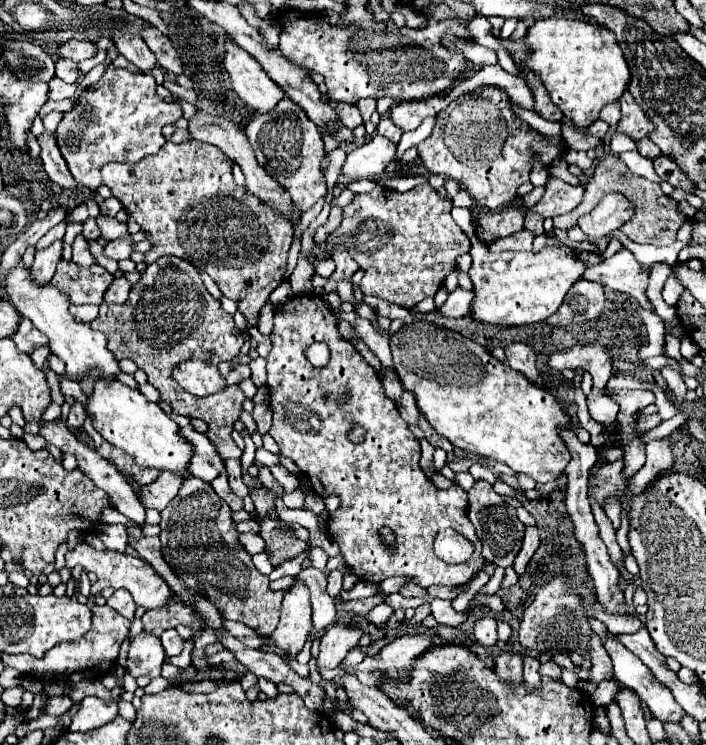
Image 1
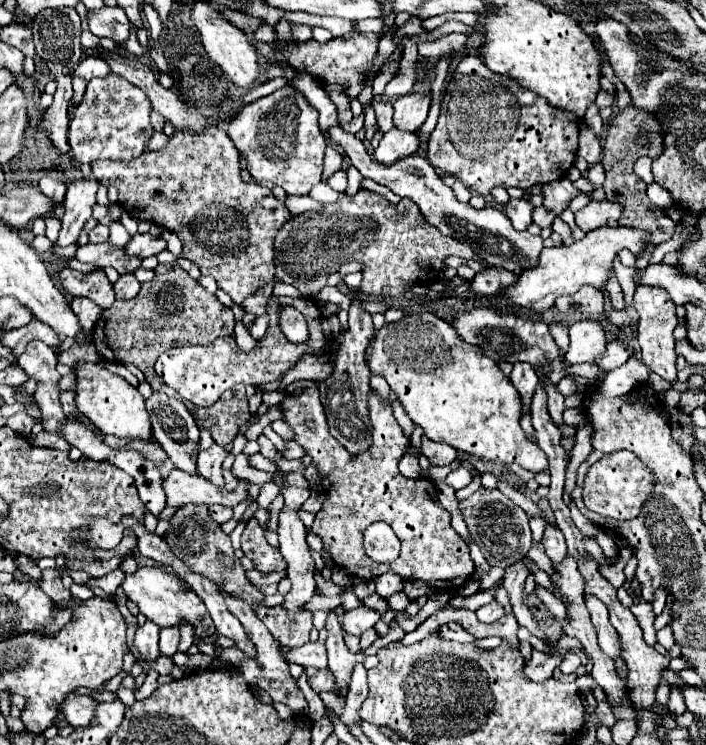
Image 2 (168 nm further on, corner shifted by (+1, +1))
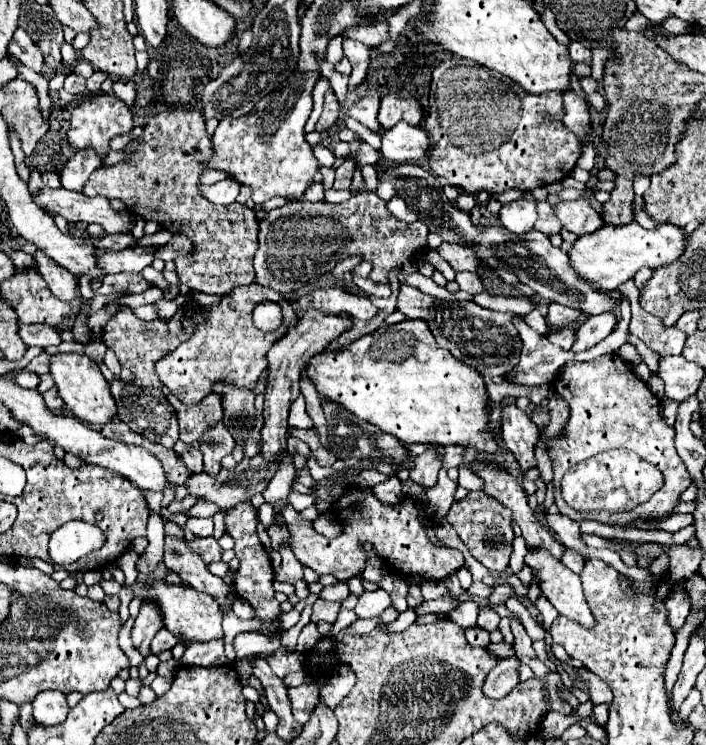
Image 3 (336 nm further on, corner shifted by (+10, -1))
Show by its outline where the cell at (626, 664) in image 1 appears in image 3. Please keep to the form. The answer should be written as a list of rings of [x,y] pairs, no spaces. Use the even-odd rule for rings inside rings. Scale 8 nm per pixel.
[[[528,547],[524,563],[536,573],[542,595],[556,607],[560,615],[576,619],[584,627],[592,627],[594,619],[584,599],[580,577],[576,573],[572,573],[566,565],[562,565],[544,549]]]

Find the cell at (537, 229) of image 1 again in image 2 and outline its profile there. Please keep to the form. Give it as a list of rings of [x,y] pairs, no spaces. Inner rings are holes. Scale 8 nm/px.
[[[535,207],[535,211],[533,211],[533,223],[535,225],[545,229],[545,227],[551,227],[553,219],[555,219],[555,215],[551,211],[547,211],[545,207]]]

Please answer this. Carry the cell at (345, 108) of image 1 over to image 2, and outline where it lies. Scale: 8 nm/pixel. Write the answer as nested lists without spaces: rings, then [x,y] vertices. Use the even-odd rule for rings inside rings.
[[[335,91],[335,93],[329,93],[329,97],[331,97],[331,101],[337,105],[337,113],[339,113],[339,119],[343,121],[343,125],[345,123],[349,123],[351,121],[351,107],[349,107],[349,99],[343,95],[343,93],[339,93],[339,91]]]

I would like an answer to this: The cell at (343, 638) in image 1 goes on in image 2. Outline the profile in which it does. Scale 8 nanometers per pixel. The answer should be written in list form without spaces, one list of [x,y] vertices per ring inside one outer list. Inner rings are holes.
[[[359,607],[359,609],[353,609],[353,611],[345,611],[343,615],[343,631],[347,631],[349,635],[355,635],[355,637],[361,637],[363,631],[371,629],[377,621],[379,621],[379,613],[371,607]]]

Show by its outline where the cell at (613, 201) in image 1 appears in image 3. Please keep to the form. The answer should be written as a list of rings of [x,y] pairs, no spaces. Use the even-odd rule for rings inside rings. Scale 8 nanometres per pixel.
[[[586,199],[560,201],[558,205],[554,205],[554,215],[560,219],[566,231],[572,231],[576,235],[594,233],[604,225],[602,217],[592,209],[592,205]]]

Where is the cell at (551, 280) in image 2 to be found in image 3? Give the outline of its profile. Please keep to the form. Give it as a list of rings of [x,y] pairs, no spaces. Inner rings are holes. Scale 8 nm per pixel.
[[[638,223],[630,225],[604,225],[594,233],[582,235],[574,245],[570,255],[572,267],[576,267],[576,273],[582,279],[588,279],[588,283],[596,283],[600,291],[614,291],[624,281],[632,279],[638,269],[650,267],[658,269],[664,265],[674,263],[686,249],[688,235],[682,227],[672,223],[658,223],[654,229],[644,229]]]

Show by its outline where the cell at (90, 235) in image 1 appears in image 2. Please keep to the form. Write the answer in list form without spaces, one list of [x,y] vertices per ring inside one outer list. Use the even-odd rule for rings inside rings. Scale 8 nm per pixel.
[[[97,223],[97,227],[89,233],[89,241],[91,243],[105,243],[107,237],[109,237],[109,227],[105,227],[101,223]]]

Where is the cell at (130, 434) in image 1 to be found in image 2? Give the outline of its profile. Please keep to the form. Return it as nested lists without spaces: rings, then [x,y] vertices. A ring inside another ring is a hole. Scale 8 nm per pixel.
[[[81,363],[77,367],[77,391],[75,391],[75,401],[77,409],[103,433],[103,435],[115,435],[119,439],[143,439],[151,441],[153,439],[153,429],[151,429],[151,417],[145,407],[143,395],[129,385],[123,377],[99,369],[95,363]]]

